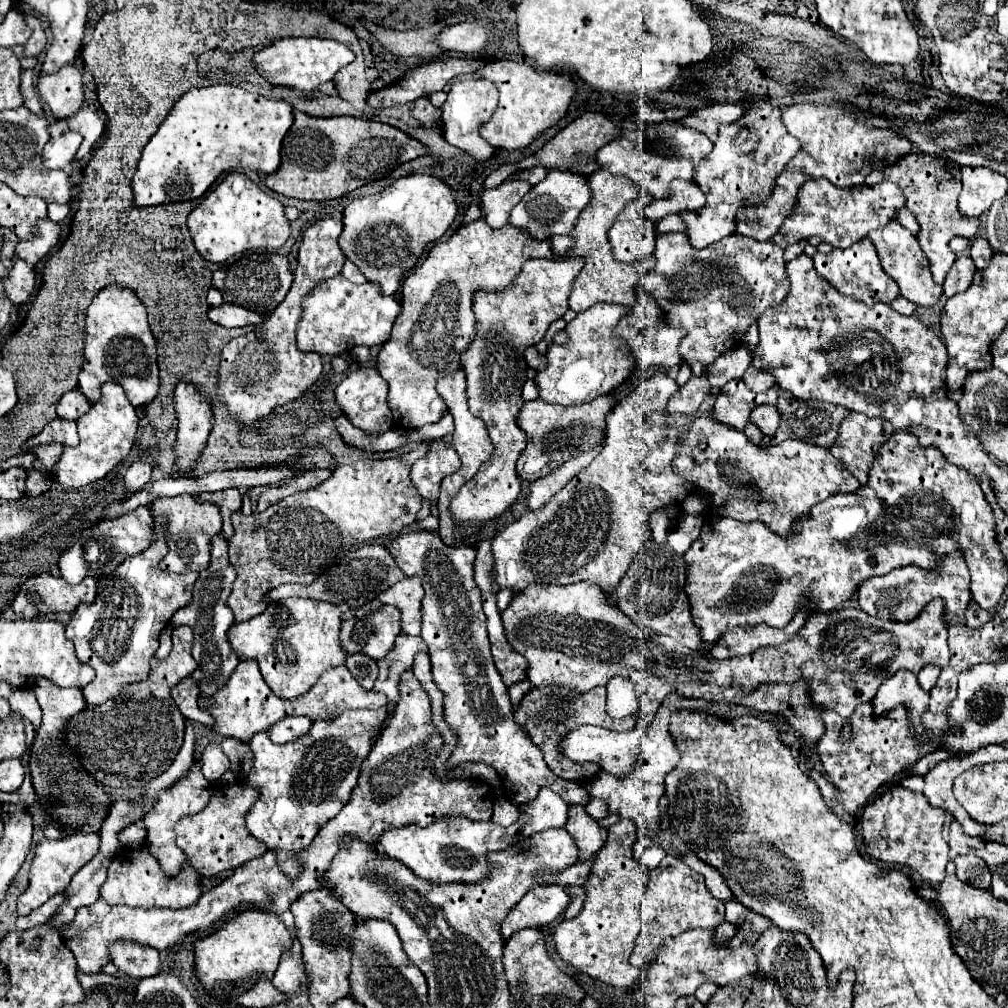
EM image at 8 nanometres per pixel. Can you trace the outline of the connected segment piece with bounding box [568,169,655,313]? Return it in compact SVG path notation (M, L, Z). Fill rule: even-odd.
M605 169L595 171L587 179L587 183L593 191L591 205L587 205L587 209L583 209L583 215L579 215L575 229L569 233L575 241L573 255L585 259L585 267L577 275L569 296L569 308L575 313L581 313L581 311L587 311L589 307L593 307L597 303L615 303L615 305L633 307L637 303L635 285L639 283L639 277L643 277L643 273L647 273L647 269L655 263L655 259L653 259L653 255L649 255L649 257L643 257L639 263L633 263L633 265L615 261L611 255L609 241L607 241L607 231L613 225L615 217L625 209L625 205L635 201L643 193L643 189L639 185L635 185L635 181L627 181L627 177L611 175Z

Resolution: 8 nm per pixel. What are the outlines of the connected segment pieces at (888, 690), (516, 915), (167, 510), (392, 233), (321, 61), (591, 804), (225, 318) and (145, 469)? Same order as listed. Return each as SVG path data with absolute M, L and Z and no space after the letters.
M897 671L893 677L881 683L873 705L873 715L881 717L883 713L889 713L897 707L905 707L911 719L911 727L915 729L915 735L923 739L927 735L925 725L921 723L921 715L927 711L929 695L921 689L917 675L911 671Z
M557 883L549 885L537 885L535 889L529 889L523 895L523 901L515 905L515 909L507 915L507 921L503 921L501 933L505 939L509 939L515 931L527 929L527 927L543 927L555 921L571 903L571 895L565 887Z
M177 495L171 499L159 499L151 507L151 513L163 513L169 517L169 535L167 545L169 553L159 563L161 571L167 573L187 573L187 571L203 571L209 565L209 553L211 553L211 537L221 531L221 513L211 503L197 503L191 495Z
M409 175L397 179L389 189L351 201L343 211L343 233L339 247L361 269L367 281L381 285L381 293L395 295L403 277L415 267L423 249L441 239L457 215L449 187L431 175Z
M289 37L279 39L273 45L265 47L255 55L257 71L271 85L287 85L301 93L315 93L319 85L333 81L333 75L355 59L353 51L347 45L341 45L331 39L311 39L311 37Z
M589 797L589 801L585 803L585 811L595 819L603 819L609 813L607 805L599 797Z
M231 303L211 307L209 317L211 317L211 321L215 321L223 327L245 327L245 325L257 325L263 321L261 313L255 313L251 309L245 309L241 305L231 305Z
M133 463L127 473L125 473L125 487L129 493L139 491L143 485L149 483L151 479L151 465L145 463Z

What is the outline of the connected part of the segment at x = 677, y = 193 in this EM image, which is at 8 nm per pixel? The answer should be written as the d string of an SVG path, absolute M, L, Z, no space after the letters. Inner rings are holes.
M673 181L671 183L671 197L663 201L653 201L649 205L649 217L657 215L669 215L669 213L683 213L683 211L699 211L703 209L705 195L703 191L687 181Z

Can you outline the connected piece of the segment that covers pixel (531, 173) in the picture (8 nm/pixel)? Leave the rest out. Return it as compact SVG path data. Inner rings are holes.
M531 167L531 169L525 169L525 171L517 171L515 173L515 177L517 179L523 179L523 181L527 181L527 183L531 183L531 185L537 185L539 181L543 181L543 177L547 175L547 169L545 167Z

